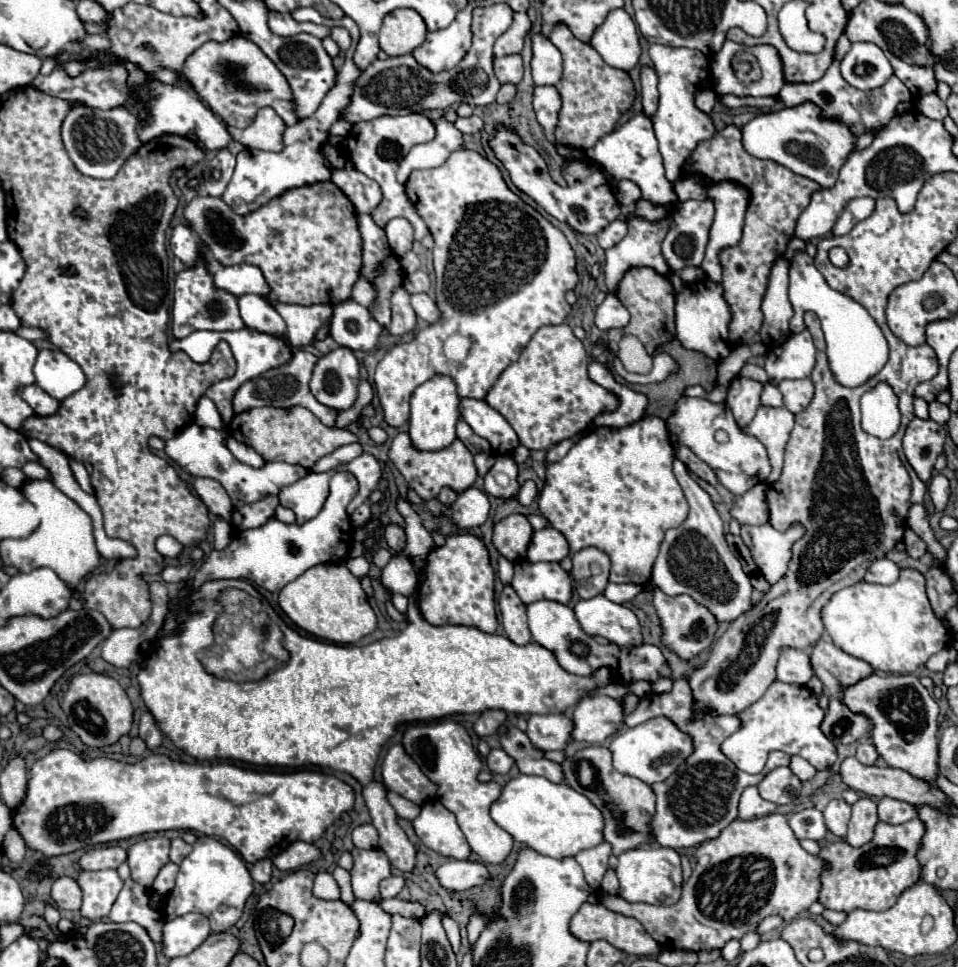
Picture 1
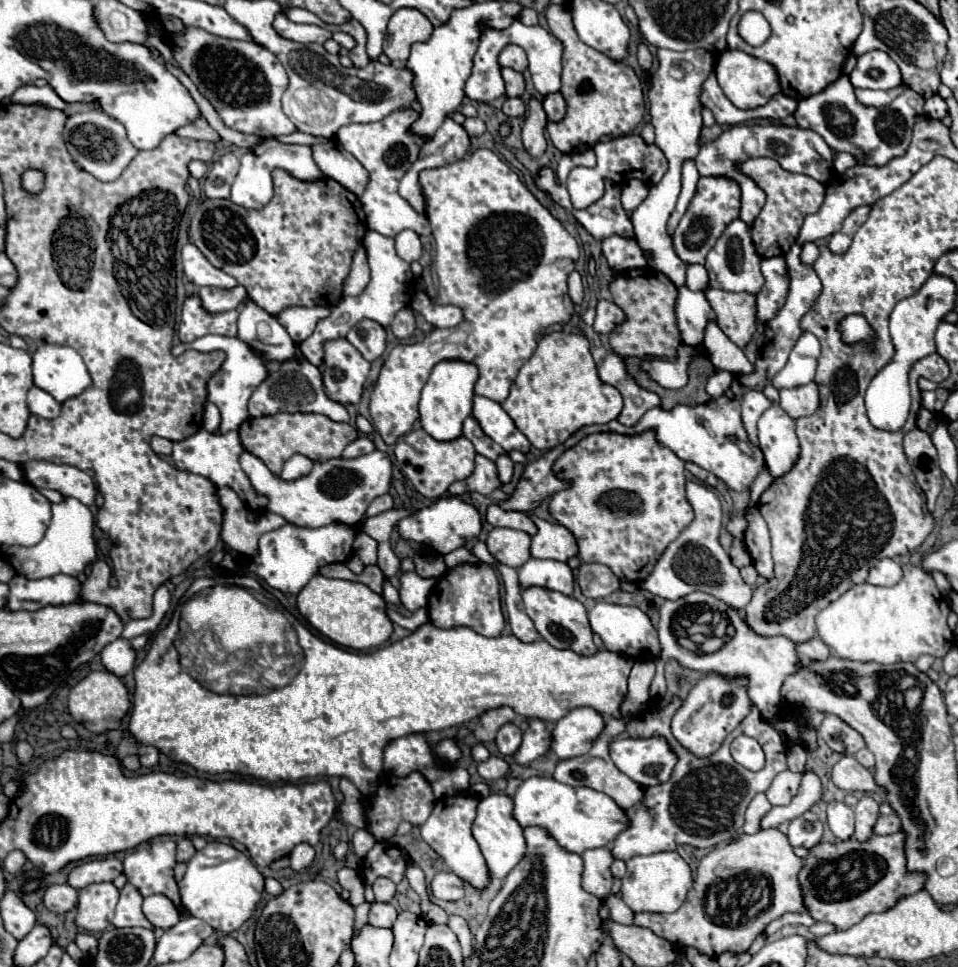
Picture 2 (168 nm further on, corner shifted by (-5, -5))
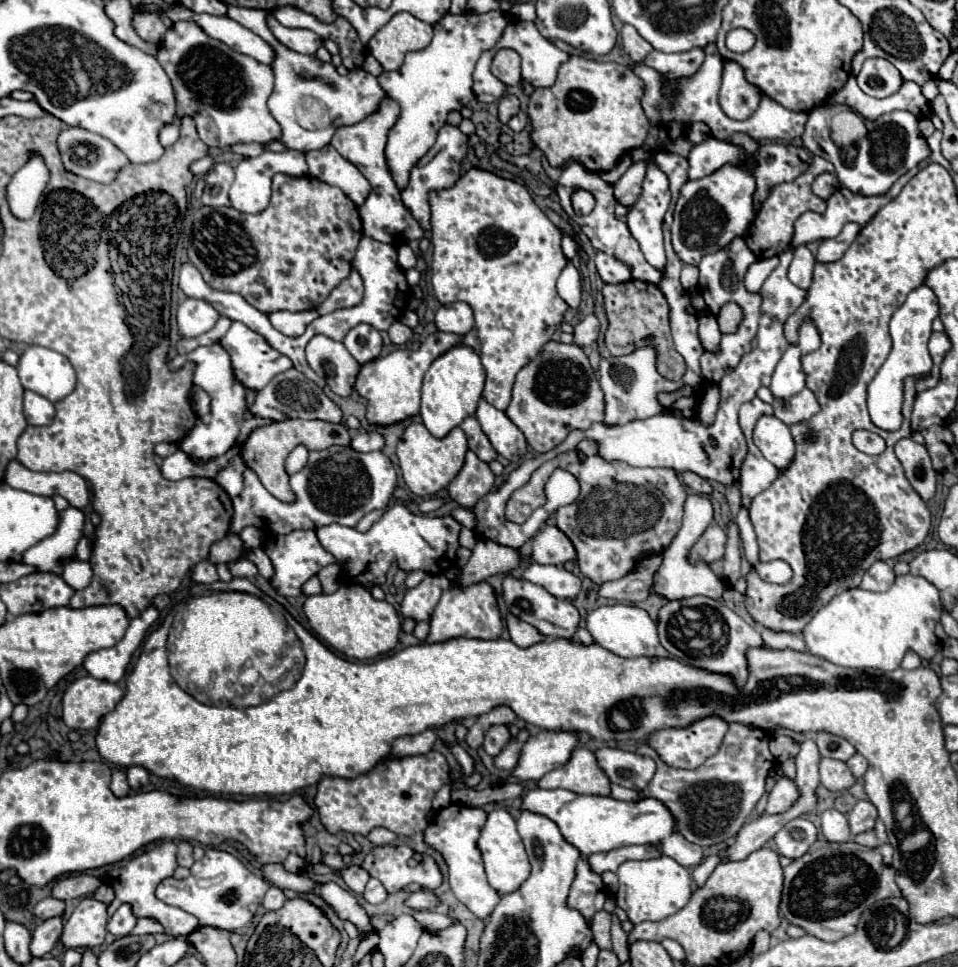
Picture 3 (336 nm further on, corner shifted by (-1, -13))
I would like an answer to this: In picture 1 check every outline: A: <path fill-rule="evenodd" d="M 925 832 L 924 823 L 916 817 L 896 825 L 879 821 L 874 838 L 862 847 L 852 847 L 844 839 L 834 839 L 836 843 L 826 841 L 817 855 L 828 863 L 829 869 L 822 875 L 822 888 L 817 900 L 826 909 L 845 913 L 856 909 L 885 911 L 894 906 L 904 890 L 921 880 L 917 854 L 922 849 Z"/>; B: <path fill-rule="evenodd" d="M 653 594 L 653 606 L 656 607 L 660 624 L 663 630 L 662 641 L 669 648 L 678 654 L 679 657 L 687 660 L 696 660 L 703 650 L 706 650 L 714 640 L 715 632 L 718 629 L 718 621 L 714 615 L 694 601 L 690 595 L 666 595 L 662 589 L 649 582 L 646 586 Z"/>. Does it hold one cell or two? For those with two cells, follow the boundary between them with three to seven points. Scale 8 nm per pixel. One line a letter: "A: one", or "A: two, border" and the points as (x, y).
A: one
B: one

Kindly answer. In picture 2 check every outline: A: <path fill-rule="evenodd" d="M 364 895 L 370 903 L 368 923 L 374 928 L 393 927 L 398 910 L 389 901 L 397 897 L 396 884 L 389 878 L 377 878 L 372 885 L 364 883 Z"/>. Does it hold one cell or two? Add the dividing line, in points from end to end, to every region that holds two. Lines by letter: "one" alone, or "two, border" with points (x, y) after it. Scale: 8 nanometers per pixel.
A: two, border (372, 885), (374, 898), (388, 902)

